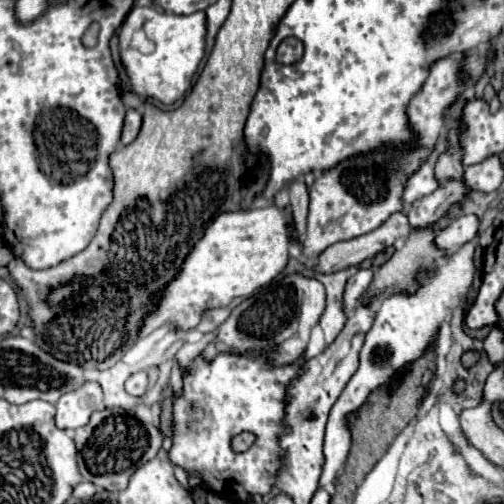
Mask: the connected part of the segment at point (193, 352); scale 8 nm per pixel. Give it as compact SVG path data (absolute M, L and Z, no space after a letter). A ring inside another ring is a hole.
M207 333L201 341L197 341L197 343L185 343L179 351L177 351L177 355L175 355L175 361L179 363L179 367L181 367L181 373L185 375L185 373L189 373L189 367L191 367L191 363L193 363L193 359L205 349L205 345L207 343L211 343L213 341L213 333Z

